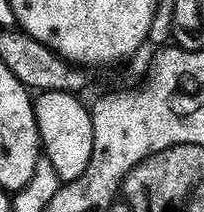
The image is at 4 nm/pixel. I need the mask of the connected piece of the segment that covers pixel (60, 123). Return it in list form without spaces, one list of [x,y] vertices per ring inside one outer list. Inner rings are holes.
[[[45,91],[34,100],[42,154],[45,156],[46,162],[53,165],[60,184],[63,185],[81,178],[89,170],[89,161],[93,157],[93,141],[95,138],[93,137],[91,111],[79,99],[82,98],[76,97],[74,94],[66,91]]]

